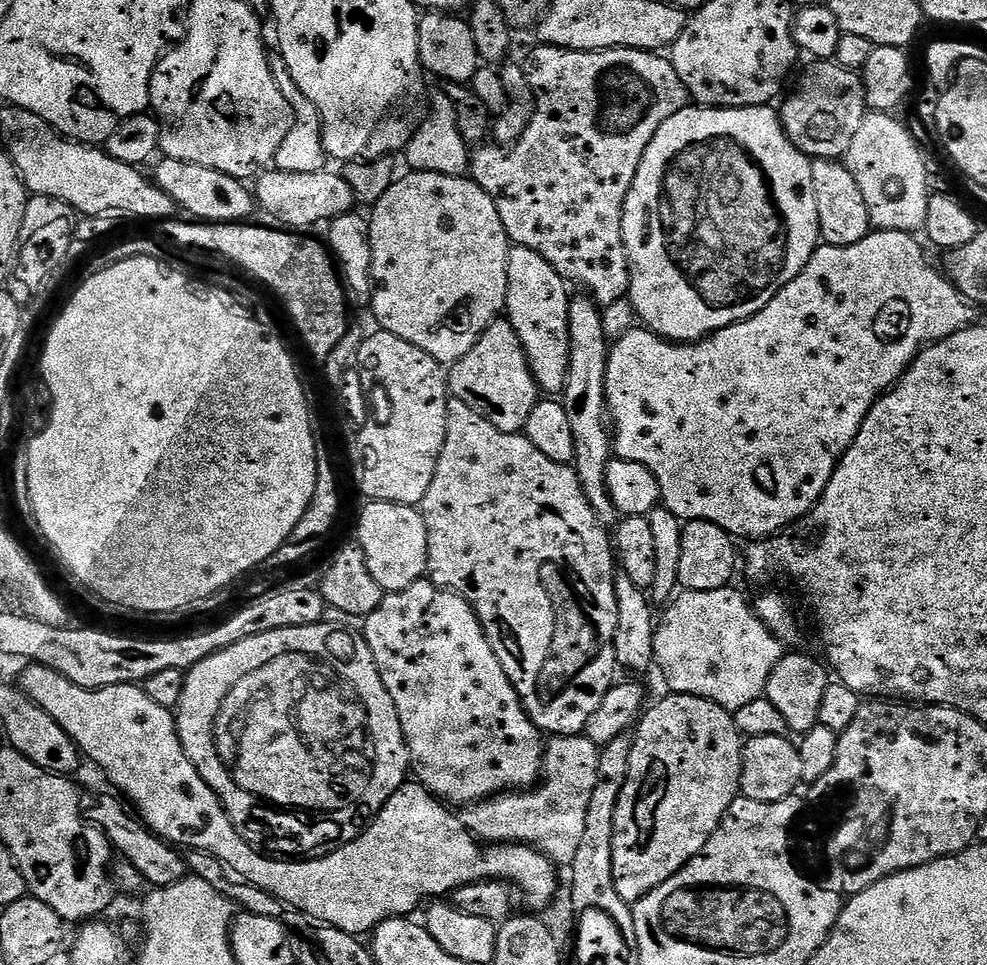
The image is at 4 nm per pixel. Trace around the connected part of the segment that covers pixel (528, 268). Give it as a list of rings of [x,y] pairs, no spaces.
[[[529,248],[508,249],[508,302],[506,319],[514,326],[514,332],[524,347],[530,370],[536,379],[536,385],[541,393],[560,394],[566,386],[566,374],[570,370],[570,322],[568,321],[569,285],[566,283],[560,269],[555,268],[542,254]]]

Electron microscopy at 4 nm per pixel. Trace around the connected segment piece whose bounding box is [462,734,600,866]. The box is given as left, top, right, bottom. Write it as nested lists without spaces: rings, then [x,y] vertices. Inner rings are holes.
[[[587,735],[552,736],[544,749],[544,770],[542,779],[531,790],[512,790],[507,794],[493,796],[465,807],[462,812],[464,827],[485,845],[526,844],[548,856],[557,866],[571,865],[582,833],[586,831],[586,810],[590,810],[590,797],[594,794],[594,782],[598,782],[598,758],[600,748],[590,742]]]

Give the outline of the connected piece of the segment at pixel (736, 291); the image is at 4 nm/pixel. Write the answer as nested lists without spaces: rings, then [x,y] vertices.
[[[766,104],[749,108],[686,106],[678,110],[674,118],[666,118],[666,122],[658,126],[654,142],[650,142],[650,146],[646,146],[646,154],[642,154],[634,186],[630,186],[624,207],[624,245],[628,251],[628,265],[632,267],[632,285],[628,287],[628,296],[643,327],[658,333],[665,340],[690,344],[693,340],[703,340],[705,336],[726,326],[758,314],[758,310],[762,310],[766,302],[774,298],[774,294],[781,292],[804,269],[806,262],[810,262],[821,243],[818,202],[814,202],[814,177],[810,175],[811,165],[810,157],[798,150],[784,133],[779,111]]]

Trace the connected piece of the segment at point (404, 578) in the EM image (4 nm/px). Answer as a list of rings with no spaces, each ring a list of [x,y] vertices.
[[[373,500],[365,503],[360,512],[360,521],[356,524],[356,536],[362,554],[366,554],[366,566],[370,566],[370,575],[374,582],[382,586],[384,593],[406,590],[406,586],[414,586],[414,582],[425,579],[428,570],[428,543],[426,542],[426,522],[422,518],[419,507],[411,504],[395,504]]]

